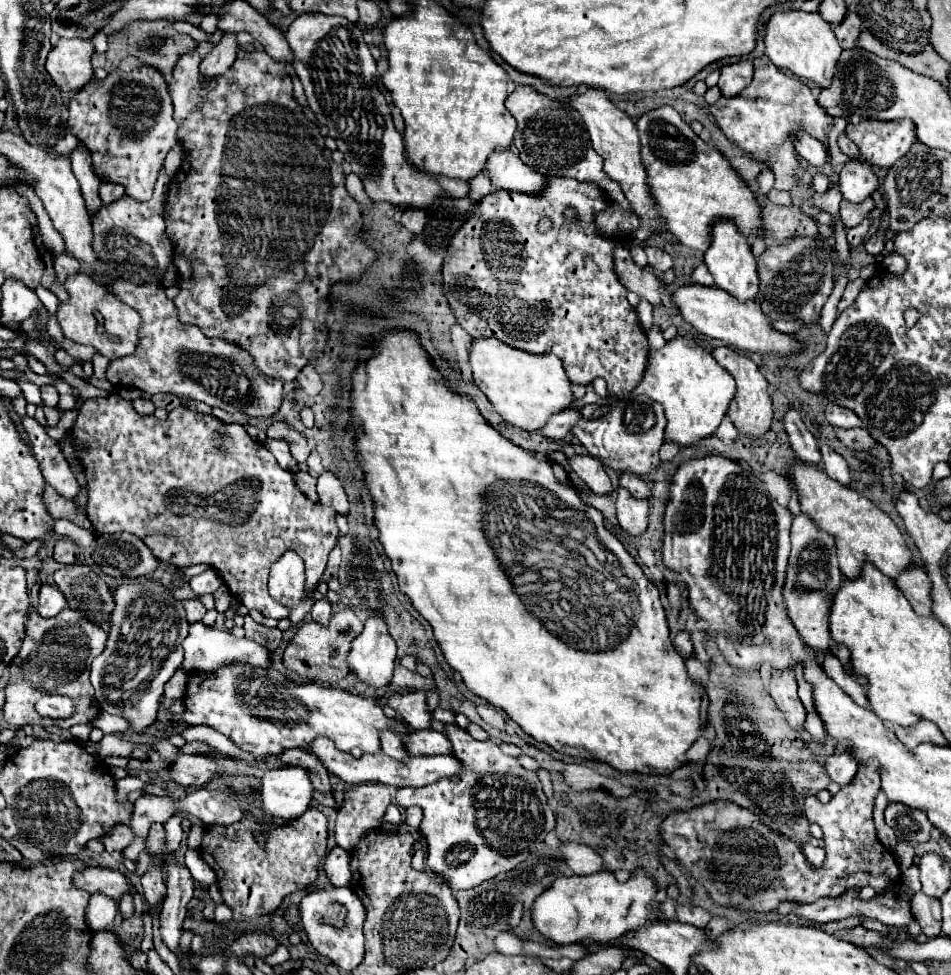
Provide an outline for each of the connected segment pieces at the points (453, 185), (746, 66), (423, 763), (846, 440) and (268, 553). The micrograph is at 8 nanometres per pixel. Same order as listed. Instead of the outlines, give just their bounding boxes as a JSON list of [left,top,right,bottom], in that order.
[[434,175,468,197],[718,59,754,95],[310,737,462,787],[836,427,878,451],[72,393,338,619]]

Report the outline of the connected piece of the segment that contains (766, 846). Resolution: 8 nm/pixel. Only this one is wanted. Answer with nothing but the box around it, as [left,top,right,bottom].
[660,763,900,911]

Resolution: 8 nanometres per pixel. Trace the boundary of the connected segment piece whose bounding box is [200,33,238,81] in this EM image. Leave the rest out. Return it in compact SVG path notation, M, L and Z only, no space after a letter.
M226 33L222 37L222 41L218 45L214 45L214 49L202 59L200 63L200 75L202 79L216 79L218 75L226 73L234 59L236 59L236 51L238 51L238 43L236 43L236 35L234 33Z

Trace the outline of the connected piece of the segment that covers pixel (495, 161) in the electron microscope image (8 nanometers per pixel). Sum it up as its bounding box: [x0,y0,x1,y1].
[486,149,544,193]

